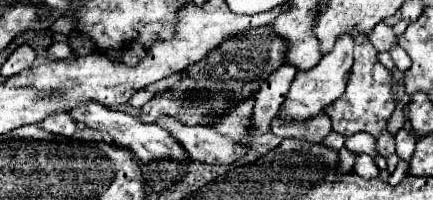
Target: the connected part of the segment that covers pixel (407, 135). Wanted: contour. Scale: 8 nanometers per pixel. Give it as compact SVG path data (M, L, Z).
M399 130L395 134L395 142L397 142L397 156L401 160L409 160L413 156L413 150L415 150L415 144L417 144L417 136L409 130Z

